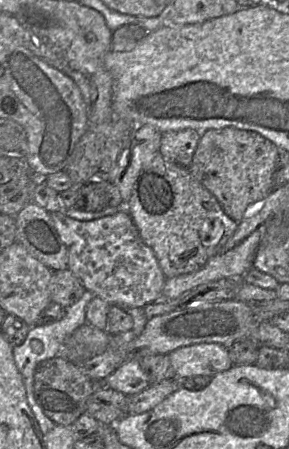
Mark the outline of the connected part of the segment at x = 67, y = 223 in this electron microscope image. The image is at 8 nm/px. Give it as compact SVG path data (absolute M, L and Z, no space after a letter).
M127 211L89 222L77 221L62 212L51 212L50 216L68 249L68 269L86 290L123 309L143 308L162 294L167 278Z

